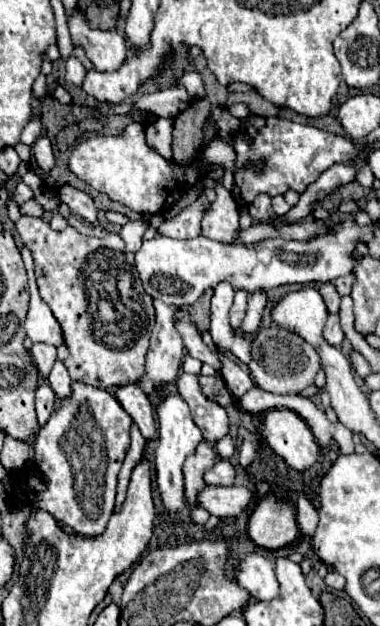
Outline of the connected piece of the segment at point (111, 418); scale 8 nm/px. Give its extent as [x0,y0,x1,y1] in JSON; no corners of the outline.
[33,381,131,537]

